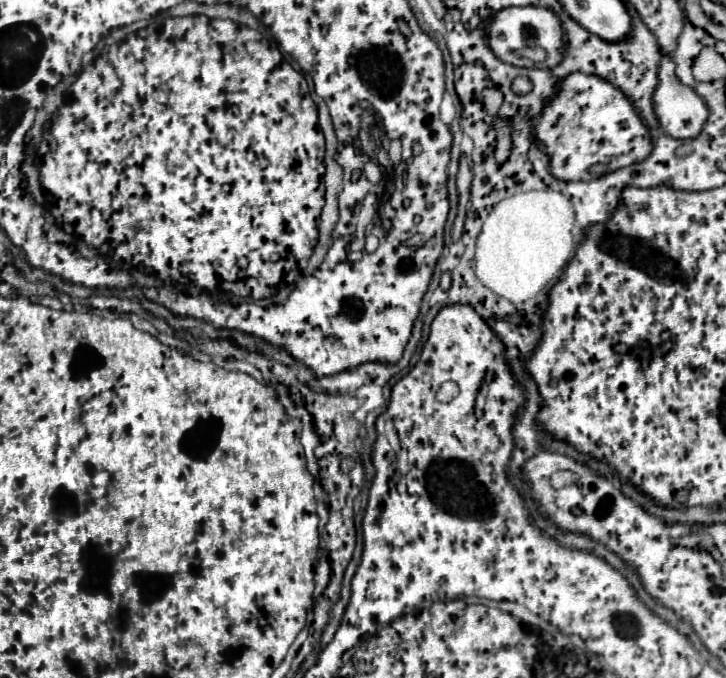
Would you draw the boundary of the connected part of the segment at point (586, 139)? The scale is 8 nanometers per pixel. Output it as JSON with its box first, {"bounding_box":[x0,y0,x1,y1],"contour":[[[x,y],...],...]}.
{"bounding_box":[536,73,654,181],"contour":[[[572,73],[560,81],[556,97],[536,121],[536,137],[550,157],[552,175],[562,181],[590,181],[642,163],[654,147],[650,127],[642,123],[630,97],[612,83],[584,73]]]}

